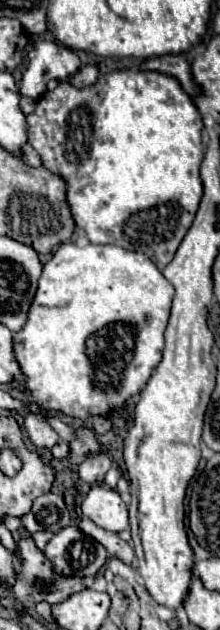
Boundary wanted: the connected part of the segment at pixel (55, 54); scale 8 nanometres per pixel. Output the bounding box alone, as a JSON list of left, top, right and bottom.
[18,41,82,99]

